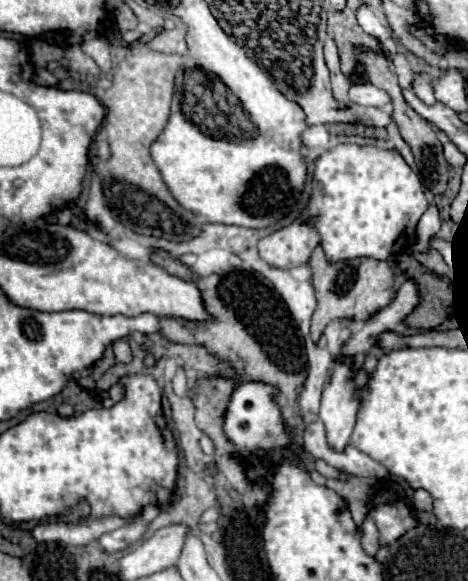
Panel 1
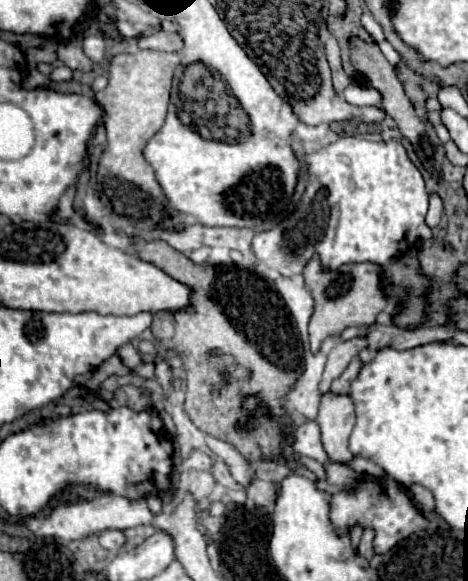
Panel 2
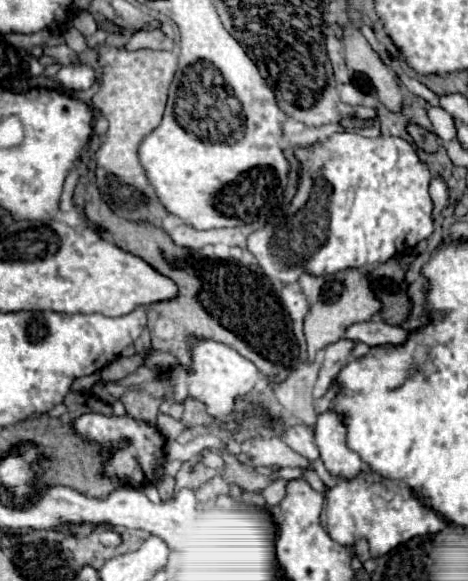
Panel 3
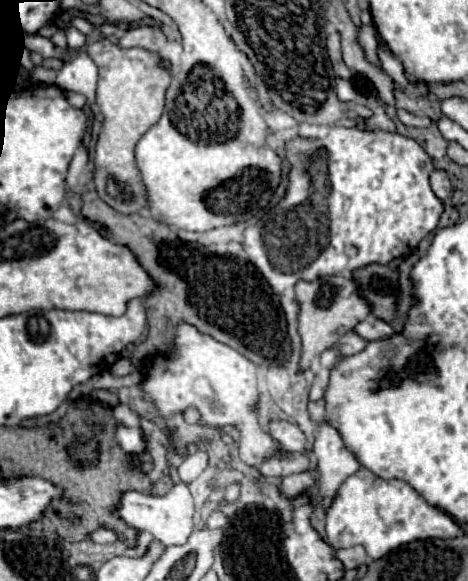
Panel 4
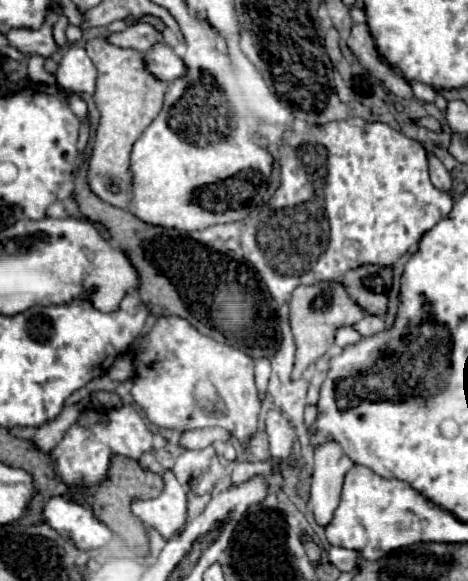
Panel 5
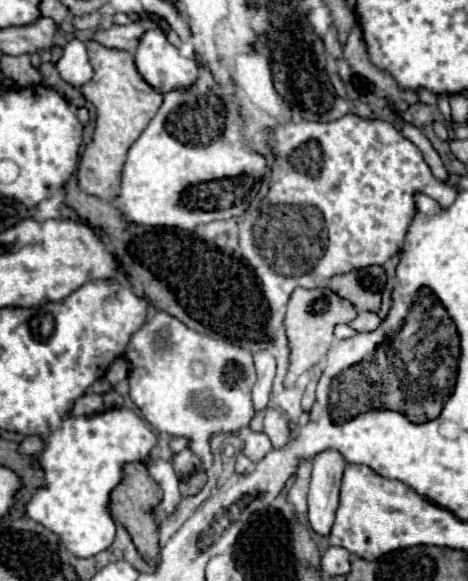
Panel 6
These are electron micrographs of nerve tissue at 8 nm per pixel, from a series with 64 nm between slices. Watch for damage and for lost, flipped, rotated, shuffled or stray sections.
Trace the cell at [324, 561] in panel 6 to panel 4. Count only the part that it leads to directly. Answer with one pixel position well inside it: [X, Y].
[356, 556]

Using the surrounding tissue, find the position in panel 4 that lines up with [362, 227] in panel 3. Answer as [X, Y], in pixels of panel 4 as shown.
[362, 227]

